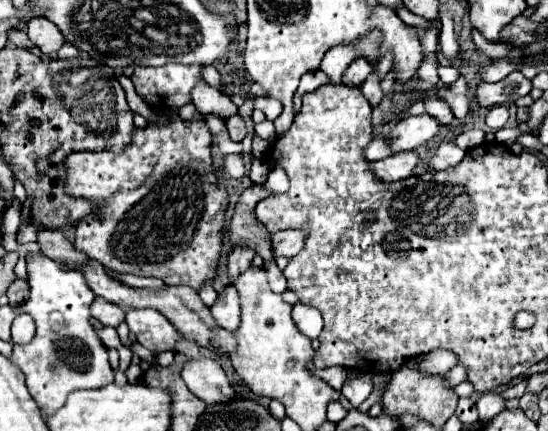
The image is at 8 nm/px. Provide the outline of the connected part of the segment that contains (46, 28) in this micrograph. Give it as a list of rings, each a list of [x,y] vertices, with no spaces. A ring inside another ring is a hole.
[[[36,16],[32,18],[32,22],[28,22],[28,38],[38,44],[44,54],[54,54],[64,44],[64,36],[60,34],[60,30],[42,16]]]

